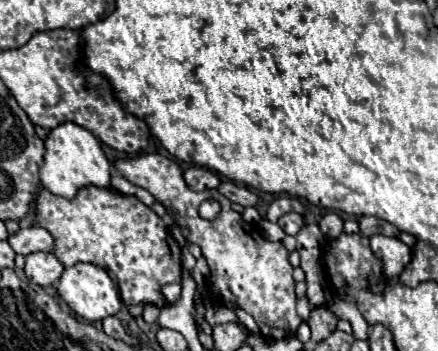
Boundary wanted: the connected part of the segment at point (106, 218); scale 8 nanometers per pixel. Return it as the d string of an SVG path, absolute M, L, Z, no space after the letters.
M86 186L68 200L40 188L36 196L36 226L48 230L54 238L52 254L64 264L74 266L78 262L90 262L108 270L116 282L126 306L154 304L166 306L168 300L162 294L164 284L182 280L180 246L172 238L164 220L144 206L136 196L126 196L114 188Z

